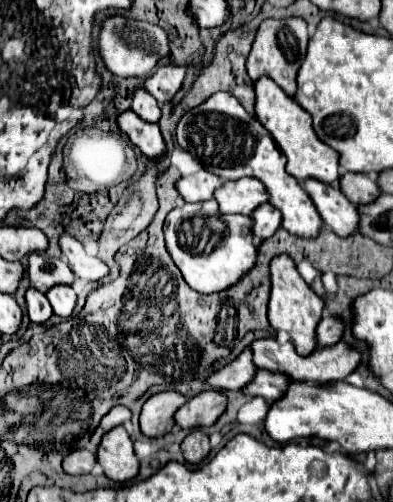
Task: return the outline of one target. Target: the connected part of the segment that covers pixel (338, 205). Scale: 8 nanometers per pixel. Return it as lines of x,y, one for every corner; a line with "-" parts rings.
311,178
309,182
303,182
303,188
313,198
313,204
319,216
323,218
325,226
329,226
339,236
349,236
357,232
359,222
357,208
343,196
339,188

